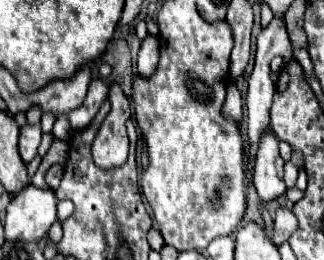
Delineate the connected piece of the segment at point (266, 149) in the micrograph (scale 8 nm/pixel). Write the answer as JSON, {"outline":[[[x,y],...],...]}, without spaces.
{"outline":[[[267,128],[259,136],[259,148],[255,156],[253,184],[261,200],[273,200],[281,196],[287,188],[283,182],[283,158],[279,156],[279,140],[273,130]]]}

